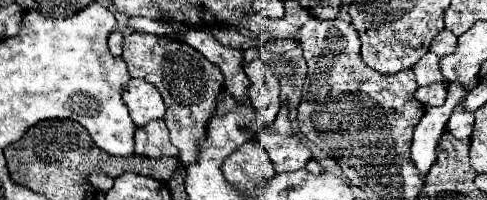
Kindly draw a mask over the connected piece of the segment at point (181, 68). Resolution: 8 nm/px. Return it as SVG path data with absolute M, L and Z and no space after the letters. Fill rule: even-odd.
M132 32L124 38L122 58L132 78L146 80L158 88L166 104L164 122L170 130L170 140L178 148L180 160L194 164L200 154L200 140L206 138L206 124L214 112L216 96L224 88L222 70L184 42L170 42L164 36L142 32Z

